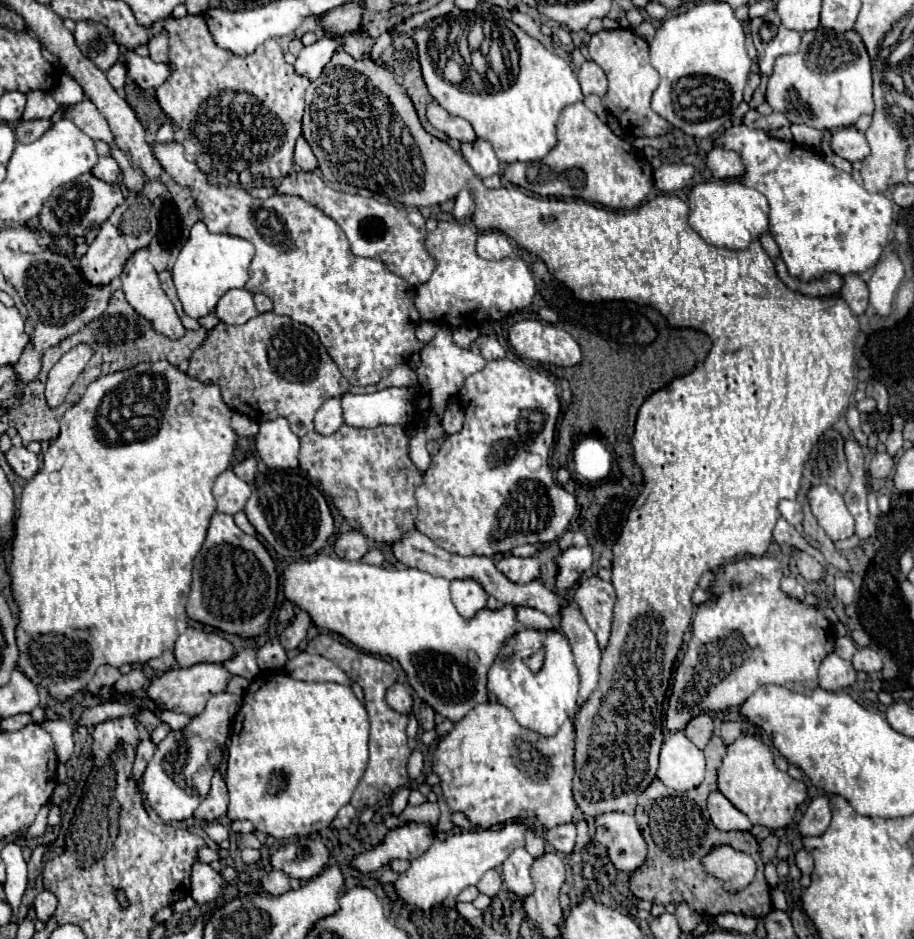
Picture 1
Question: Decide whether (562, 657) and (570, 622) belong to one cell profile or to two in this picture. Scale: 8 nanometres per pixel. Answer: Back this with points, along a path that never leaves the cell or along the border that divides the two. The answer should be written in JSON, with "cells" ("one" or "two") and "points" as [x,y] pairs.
{"cells":"two","points":[[559,630],[564,633],[564,637],[570,642],[573,658],[579,671],[577,708]]}

